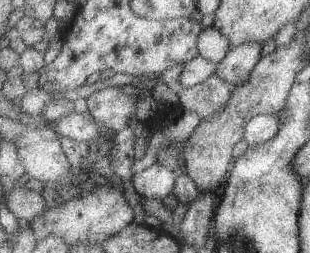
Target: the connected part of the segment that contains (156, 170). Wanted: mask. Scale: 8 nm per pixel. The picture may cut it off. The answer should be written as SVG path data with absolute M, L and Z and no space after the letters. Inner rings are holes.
M156 161L151 167L135 171L132 183L141 198L163 199L174 193L178 172Z

